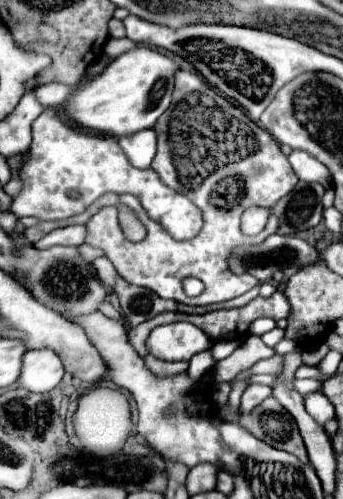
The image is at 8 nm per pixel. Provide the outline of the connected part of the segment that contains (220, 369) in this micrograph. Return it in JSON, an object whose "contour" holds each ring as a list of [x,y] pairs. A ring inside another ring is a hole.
{"contour":[[[250,335],[245,340],[245,344],[238,347],[230,356],[215,364],[213,369],[214,381],[231,381],[259,360],[271,358],[274,354],[274,349],[263,345],[259,336]]]}

